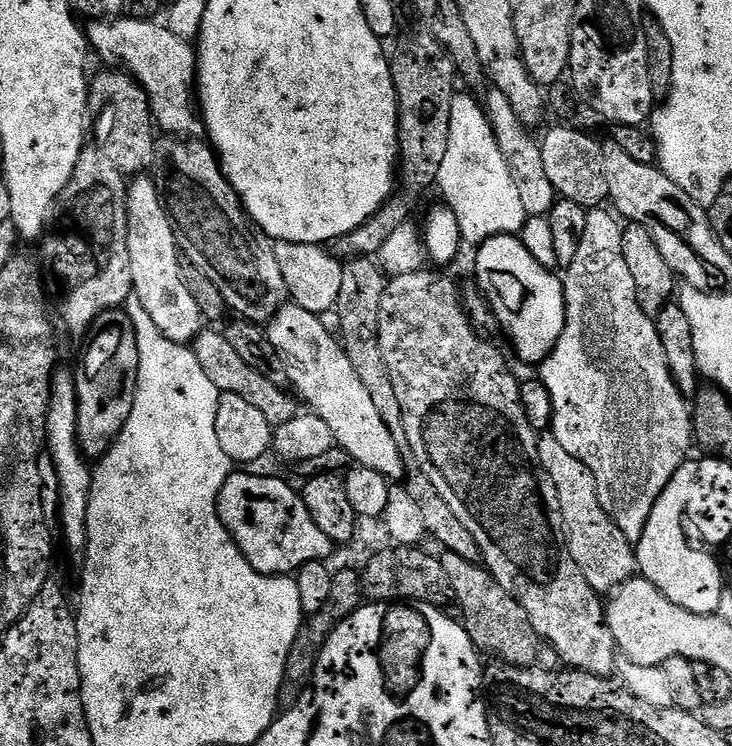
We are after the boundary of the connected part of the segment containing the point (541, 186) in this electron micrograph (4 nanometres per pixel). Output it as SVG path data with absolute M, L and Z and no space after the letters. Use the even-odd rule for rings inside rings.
M494 87L487 89L488 93L482 96L485 112L488 113L488 125L497 140L498 150L508 163L517 183L519 197L522 198L523 209L527 217L547 216L548 211L556 205L557 194L550 178L546 178L546 166L542 166L542 154L537 137L532 137L524 125L518 122L514 110L510 110L510 102L506 102L506 94ZM528 135L528 136L527 136Z

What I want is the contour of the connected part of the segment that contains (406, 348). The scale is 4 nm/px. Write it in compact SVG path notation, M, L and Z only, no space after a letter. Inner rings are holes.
M421 270L416 273L402 274L401 277L393 276L384 285L382 294L382 310L378 314L378 330L380 331L380 345L382 346L382 358L386 358L386 370L390 370L390 382L394 382L394 391L398 394L398 406L402 406L402 422L408 439L408 452L413 456L415 467L422 469L426 478L434 482L434 490L454 510L455 516L474 534L474 542L480 547L480 560L489 574L526 610L530 618L530 626L539 634L545 645L552 644L554 651L560 655L561 665L569 669L594 674L595 676L611 677L616 672L618 649L614 642L614 634L608 629L606 608L602 603L601 593L595 592L582 578L582 570L574 562L574 558L568 549L568 541L564 539L564 523L562 522L562 510L558 506L558 490L554 490L554 482L550 482L550 474L540 464L538 454L538 432L532 428L526 410L520 402L521 381L512 377L504 356L488 340L483 340L481 333L464 311L464 302L461 289L456 289L456 284L448 276L439 276L436 272Z

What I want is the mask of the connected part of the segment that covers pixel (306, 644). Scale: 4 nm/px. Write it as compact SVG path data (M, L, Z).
M344 568L341 572L337 571L333 575L330 586L330 602L326 602L326 606L322 606L322 610L318 610L318 614L309 616L303 621L300 632L294 638L294 646L286 658L284 677L280 687L279 707L281 709L293 708L299 702L304 691L308 689L308 685L312 683L312 675L316 669L320 651L324 648L324 643L328 641L328 636L343 620L350 618L362 607L364 599L362 576L357 569L355 572L352 568Z

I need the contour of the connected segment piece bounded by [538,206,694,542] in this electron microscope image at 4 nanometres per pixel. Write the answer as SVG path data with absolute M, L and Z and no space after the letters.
M607 207L591 209L586 218L586 234L582 234L582 242L578 246L578 254L574 254L574 262L566 269L562 276L565 292L565 330L558 340L552 353L539 365L538 379L544 384L552 399L552 423L550 434L562 442L562 447L578 462L582 462L594 474L594 482L598 486L598 500L602 502L602 510L610 514L610 518L626 534L626 538L633 542L642 538L642 530L646 530L646 522L650 518L650 510L654 510L654 502L666 490L670 478L680 469L685 460L689 459L688 452L694 448L692 431L692 411L689 401L678 390L672 377L670 366L666 362L666 354L662 350L662 338L656 329L653 317L647 316L638 306L638 298L634 290L634 278L630 278L630 270L626 267L626 254L624 253L624 228L621 221Z

